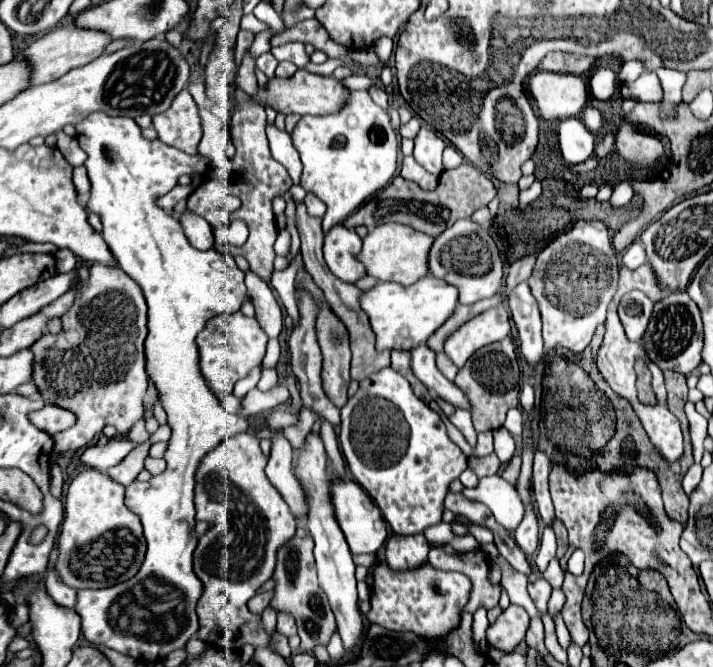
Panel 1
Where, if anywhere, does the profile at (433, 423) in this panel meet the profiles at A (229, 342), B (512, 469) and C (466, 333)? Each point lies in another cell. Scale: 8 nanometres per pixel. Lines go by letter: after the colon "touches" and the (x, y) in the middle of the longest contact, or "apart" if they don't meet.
A: apart
B: apart
C: apart

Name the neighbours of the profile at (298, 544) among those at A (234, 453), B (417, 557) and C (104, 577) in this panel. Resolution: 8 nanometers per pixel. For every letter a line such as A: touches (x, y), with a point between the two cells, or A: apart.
A: touches (277, 553)
B: apart
C: apart

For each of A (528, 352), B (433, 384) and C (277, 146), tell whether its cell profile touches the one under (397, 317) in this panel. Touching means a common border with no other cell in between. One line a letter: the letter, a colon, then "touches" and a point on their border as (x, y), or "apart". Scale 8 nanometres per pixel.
A: apart
B: touches (417, 346)
C: apart

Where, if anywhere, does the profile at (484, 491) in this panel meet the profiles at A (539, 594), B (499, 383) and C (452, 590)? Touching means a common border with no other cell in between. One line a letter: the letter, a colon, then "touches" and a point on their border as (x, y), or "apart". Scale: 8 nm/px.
A: apart
B: apart
C: apart

